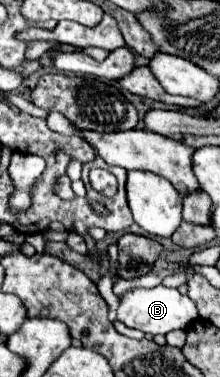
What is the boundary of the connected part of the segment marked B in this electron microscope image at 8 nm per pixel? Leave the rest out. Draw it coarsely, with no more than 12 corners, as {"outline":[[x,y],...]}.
{"outline":[[176,288],[130,290],[118,320],[148,334],[196,322],[198,308]]}

